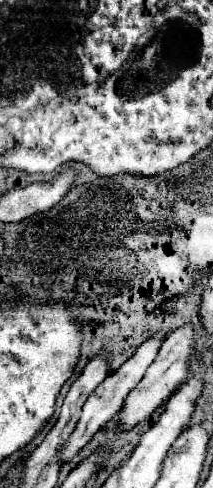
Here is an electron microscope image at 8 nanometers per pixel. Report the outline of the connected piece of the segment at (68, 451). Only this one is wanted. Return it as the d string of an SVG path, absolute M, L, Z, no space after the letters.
M161 331L155 333L155 335L151 335L145 343L141 343L141 345L137 347L137 351L133 353L133 357L131 357L127 363L123 363L111 377L107 377L107 381L103 381L103 385L99 385L99 387L89 395L87 403L83 405L83 415L81 415L81 419L79 419L79 427L75 427L75 433L71 435L71 441L67 441L67 445L63 447L61 463L73 459L73 457L79 453L79 449L85 447L87 441L89 441L101 427L105 427L105 423L107 423L117 411L121 411L123 401L125 401L125 397L129 395L129 391L143 379L145 371L149 369L149 365L151 365L151 363L155 361L155 357L159 355L159 349L161 349L161 345L163 345L163 339L165 339L165 335L163 335Z

